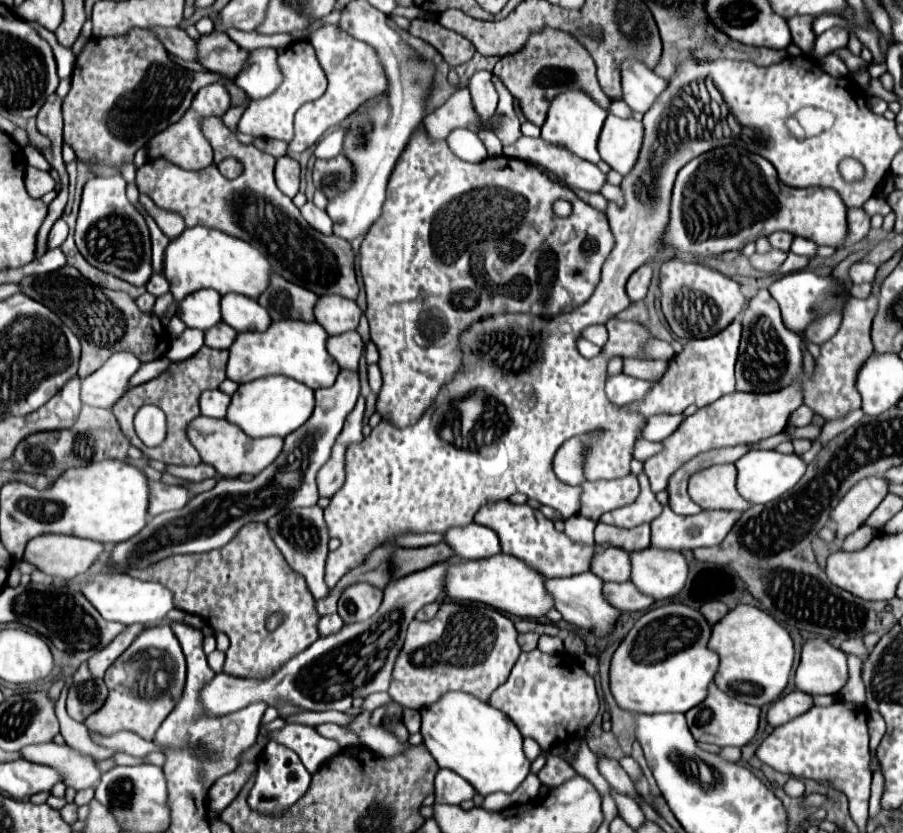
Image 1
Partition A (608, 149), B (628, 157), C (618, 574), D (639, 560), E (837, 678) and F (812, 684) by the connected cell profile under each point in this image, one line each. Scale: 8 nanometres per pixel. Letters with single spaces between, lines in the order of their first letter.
A B
C
D
E F

